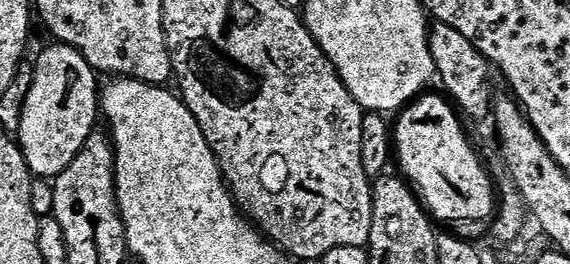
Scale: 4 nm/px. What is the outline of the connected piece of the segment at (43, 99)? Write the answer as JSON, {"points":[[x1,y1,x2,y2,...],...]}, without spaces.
{"points":[[58,42,52,43,52,45,52,48,45,49,36,60,33,60,33,86,29,90,29,98,25,98,25,110,21,114,21,126,17,133,18,146,23,152,23,157,29,166,32,177,35,178,54,178,62,174,73,162,73,158,77,158,77,154,85,146,85,142,89,139,92,132,96,131,97,124,95,124,95,119,98,121,101,116,101,84,95,81,97,79,95,69,89,66,89,62,85,62,85,58,75,48]]}

